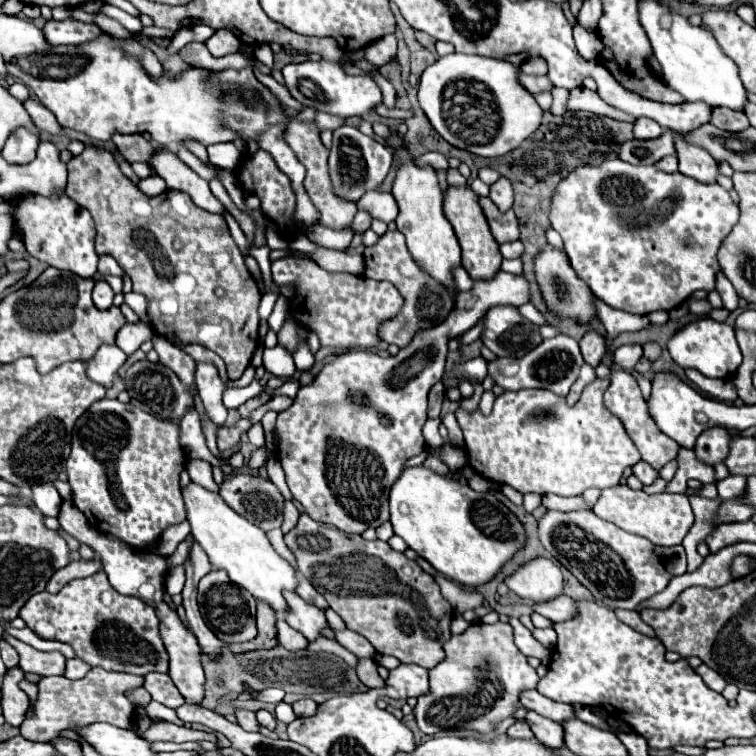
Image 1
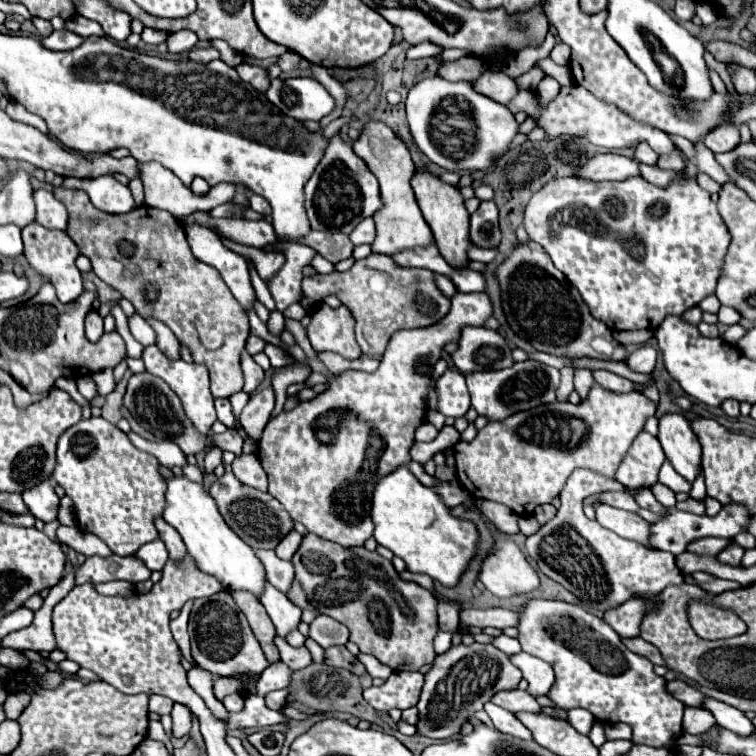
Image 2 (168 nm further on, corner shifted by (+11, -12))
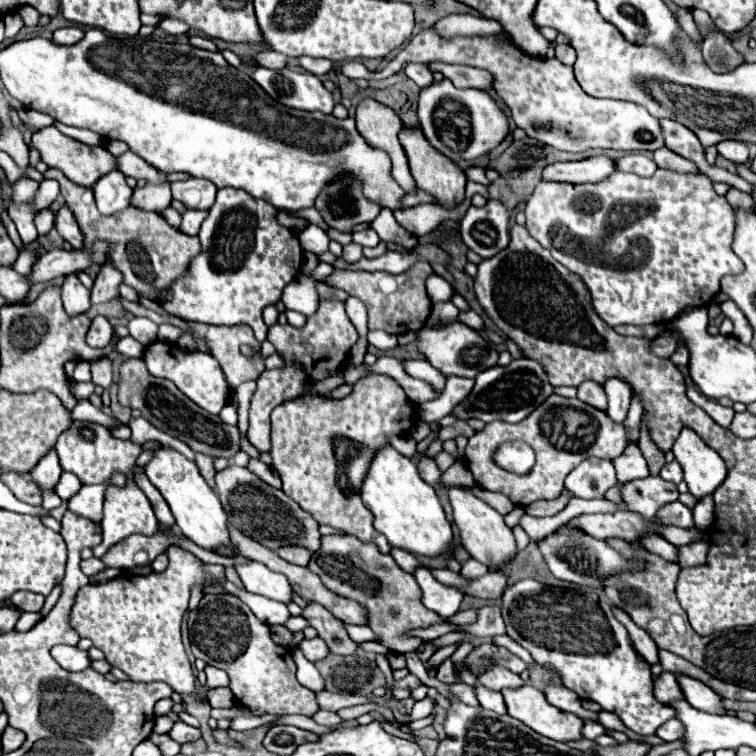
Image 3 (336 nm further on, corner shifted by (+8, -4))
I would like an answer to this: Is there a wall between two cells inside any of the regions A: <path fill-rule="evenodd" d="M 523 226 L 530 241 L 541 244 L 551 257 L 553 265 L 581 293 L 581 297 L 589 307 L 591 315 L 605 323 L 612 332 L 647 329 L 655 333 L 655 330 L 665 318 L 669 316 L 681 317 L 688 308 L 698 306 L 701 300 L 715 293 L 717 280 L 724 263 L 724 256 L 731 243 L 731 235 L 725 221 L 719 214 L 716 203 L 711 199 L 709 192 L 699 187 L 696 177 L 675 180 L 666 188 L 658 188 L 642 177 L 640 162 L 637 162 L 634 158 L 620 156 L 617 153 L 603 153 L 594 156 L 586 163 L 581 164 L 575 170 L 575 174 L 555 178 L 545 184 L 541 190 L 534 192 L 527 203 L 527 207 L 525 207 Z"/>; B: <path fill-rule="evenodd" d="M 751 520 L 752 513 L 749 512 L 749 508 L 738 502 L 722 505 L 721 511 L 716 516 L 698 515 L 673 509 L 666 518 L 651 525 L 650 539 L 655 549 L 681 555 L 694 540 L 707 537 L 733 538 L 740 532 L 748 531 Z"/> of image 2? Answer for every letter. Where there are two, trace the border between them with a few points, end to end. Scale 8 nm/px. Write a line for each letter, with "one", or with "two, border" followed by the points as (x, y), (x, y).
A: two, border (574, 174), (597, 181), (624, 180), (629, 176), (641, 177)
B: one

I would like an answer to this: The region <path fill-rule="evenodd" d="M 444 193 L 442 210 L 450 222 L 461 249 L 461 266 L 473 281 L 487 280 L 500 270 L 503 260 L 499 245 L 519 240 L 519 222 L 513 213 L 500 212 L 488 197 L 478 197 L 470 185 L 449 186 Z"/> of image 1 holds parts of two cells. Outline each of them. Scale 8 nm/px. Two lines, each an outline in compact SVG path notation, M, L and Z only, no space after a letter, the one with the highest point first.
M448 185L448 188L446 188L443 193L444 199L442 203L442 210L444 212L444 216L446 216L448 222L450 222L452 229L454 230L454 234L456 235L456 239L459 242L461 249L461 266L466 269L466 272L473 281L492 278L492 276L499 272L503 257L502 253L500 253L498 243L496 243L494 236L491 234L490 226L488 225L486 216L484 216L482 207L480 207L478 194L475 194L471 190L470 185Z
M479 197L479 204L484 216L486 216L491 234L498 245L519 240L519 222L513 210L500 212L488 197Z

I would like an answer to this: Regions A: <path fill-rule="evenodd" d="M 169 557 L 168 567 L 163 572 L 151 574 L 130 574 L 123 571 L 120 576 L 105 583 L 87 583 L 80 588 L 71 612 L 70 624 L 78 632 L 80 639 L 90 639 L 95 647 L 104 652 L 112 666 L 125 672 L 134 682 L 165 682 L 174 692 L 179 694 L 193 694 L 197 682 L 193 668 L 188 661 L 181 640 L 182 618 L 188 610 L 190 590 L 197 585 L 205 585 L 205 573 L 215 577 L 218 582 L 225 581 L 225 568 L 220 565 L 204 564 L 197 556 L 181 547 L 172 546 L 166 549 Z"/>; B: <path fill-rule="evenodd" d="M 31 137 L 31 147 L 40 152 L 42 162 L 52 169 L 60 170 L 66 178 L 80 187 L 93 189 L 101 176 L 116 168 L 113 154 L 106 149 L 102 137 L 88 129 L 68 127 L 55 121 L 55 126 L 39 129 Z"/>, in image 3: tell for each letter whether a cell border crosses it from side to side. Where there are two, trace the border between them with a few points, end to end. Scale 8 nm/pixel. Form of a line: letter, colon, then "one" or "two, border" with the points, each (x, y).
A: one
B: two, border (55, 127), (65, 135), (89, 145), (104, 144)

